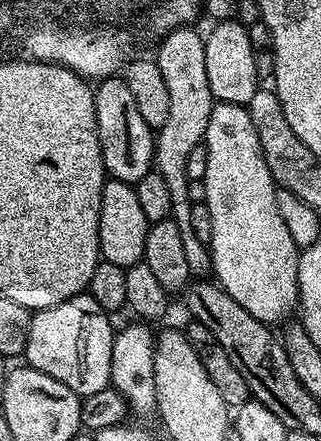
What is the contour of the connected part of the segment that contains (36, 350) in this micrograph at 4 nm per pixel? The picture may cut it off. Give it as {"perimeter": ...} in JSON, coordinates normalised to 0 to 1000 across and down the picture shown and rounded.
{"perimeter":[[[255,664],[196,683],[168,696],[100,707],[84,755],[75,821],[87,830],[121,837],[121,846],[146,846],[146,855],[171,855],[171,864],[196,864],[209,882],[255,900],[283,891],[308,891],[343,875],[346,791],[358,748],[340,732],[336,712],[271,664]]]}

